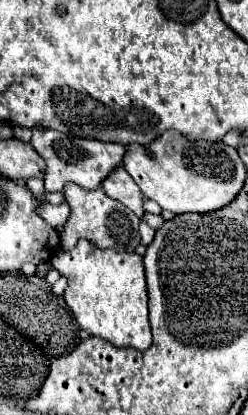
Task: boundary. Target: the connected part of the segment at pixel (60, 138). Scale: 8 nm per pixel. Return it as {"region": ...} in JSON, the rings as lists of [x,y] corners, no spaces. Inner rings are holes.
{"region":[[[33,130],[31,146],[45,158],[47,174],[45,174],[45,190],[47,192],[61,192],[67,182],[73,182],[85,190],[97,190],[105,176],[113,172],[113,168],[121,166],[125,156],[123,144],[109,144],[99,140],[85,140],[85,138],[69,138],[67,134],[55,130]]]}

